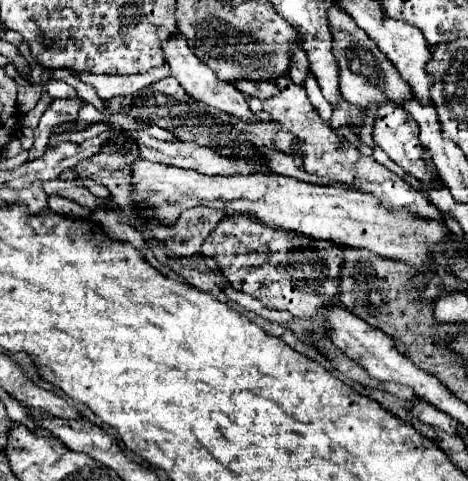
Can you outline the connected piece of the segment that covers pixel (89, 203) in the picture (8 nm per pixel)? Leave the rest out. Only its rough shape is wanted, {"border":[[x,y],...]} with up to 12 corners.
{"border":[[49,180],[43,190],[63,196],[93,210],[103,200],[93,196],[81,182]]}

